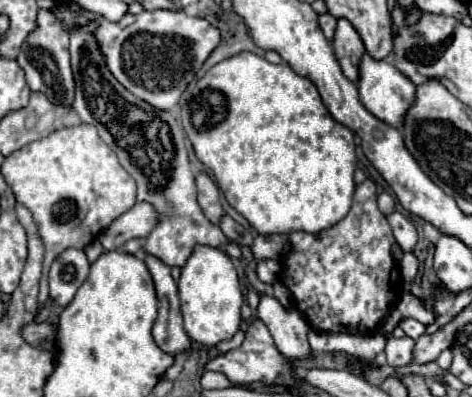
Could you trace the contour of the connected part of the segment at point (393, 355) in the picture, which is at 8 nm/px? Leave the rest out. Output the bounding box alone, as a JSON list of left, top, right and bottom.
[385,337,415,367]

